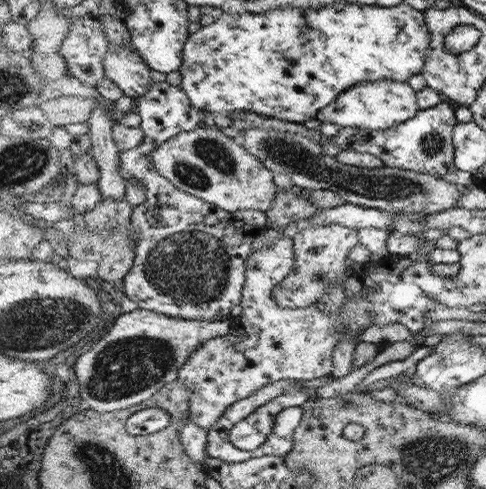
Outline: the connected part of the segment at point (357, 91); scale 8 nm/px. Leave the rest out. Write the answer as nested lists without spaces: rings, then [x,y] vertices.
[[[387,79],[361,82],[342,93],[314,118],[314,124],[334,123],[340,128],[358,127],[368,131],[384,131],[414,118],[419,112],[417,91],[408,83]]]

